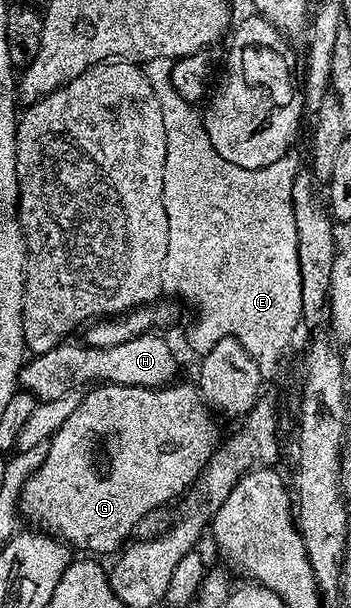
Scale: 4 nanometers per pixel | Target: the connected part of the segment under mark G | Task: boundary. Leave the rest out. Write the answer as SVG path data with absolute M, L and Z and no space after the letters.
M102 383L101 388L93 388L84 393L82 402L72 411L71 416L60 426L59 430L54 433L50 440L50 450L46 461L29 478L22 488L19 512L22 517L29 519L30 525L36 526L40 531L64 542L66 545L85 544L86 553L97 554L93 552L113 552L116 553L136 533L141 519L147 514L161 510L164 504L169 504L173 499L184 497L197 483L197 477L207 466L207 462L213 453L219 447L217 440L217 424L214 413L208 404L201 399L200 392L192 383L177 384L170 383L168 386L156 388L132 388L126 384Z

